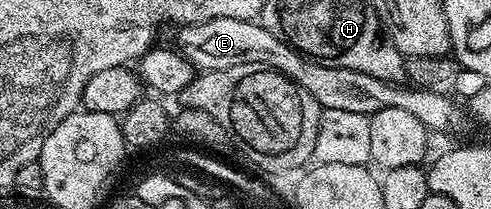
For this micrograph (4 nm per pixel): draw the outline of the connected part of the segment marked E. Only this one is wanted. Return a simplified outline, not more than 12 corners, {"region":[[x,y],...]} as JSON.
{"region":[[257,19],[179,27],[177,51],[203,72],[259,64],[321,108],[405,110],[462,132],[467,109],[360,70],[324,66]]}

